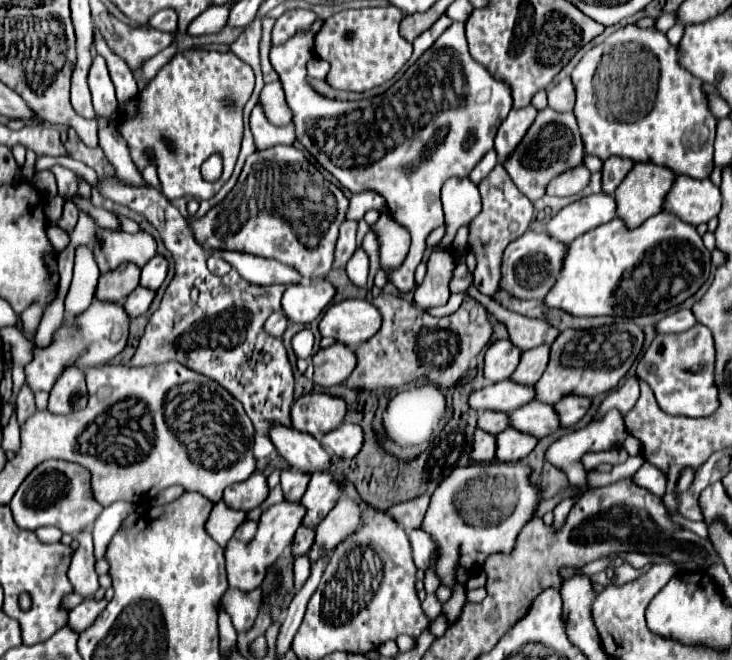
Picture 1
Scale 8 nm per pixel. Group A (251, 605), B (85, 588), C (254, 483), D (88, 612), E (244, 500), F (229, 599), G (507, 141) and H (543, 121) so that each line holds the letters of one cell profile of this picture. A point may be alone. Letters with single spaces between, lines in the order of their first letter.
A F
B
C E
D
G
H

